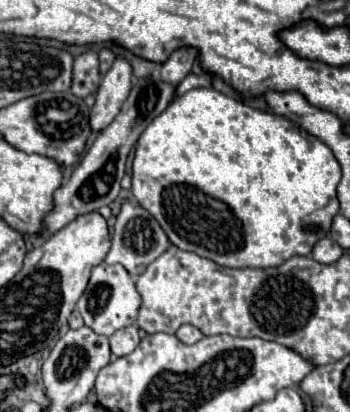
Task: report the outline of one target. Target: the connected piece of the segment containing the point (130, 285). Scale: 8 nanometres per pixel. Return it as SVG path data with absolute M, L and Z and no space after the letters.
M99 264L93 268L87 290L83 292L81 300L77 302L77 308L85 320L85 326L89 326L95 334L103 334L103 336L111 336L113 332L135 324L137 318L137 310L141 304L141 296L135 288L133 278L129 276L129 272L121 266L121 264Z

